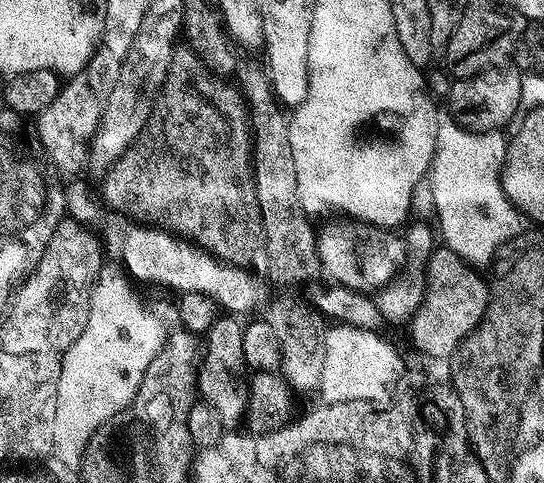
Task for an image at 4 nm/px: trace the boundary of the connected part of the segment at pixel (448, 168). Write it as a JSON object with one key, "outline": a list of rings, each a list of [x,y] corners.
{"outline":[[[446,119],[439,124],[434,159],[428,170],[428,185],[434,196],[434,209],[438,212],[440,241],[445,248],[450,249],[460,259],[475,267],[489,266],[497,252],[507,241],[518,236],[524,229],[524,218],[518,209],[508,199],[502,186],[502,167],[506,159],[507,138],[498,131],[475,133],[462,128],[457,121]]]}

